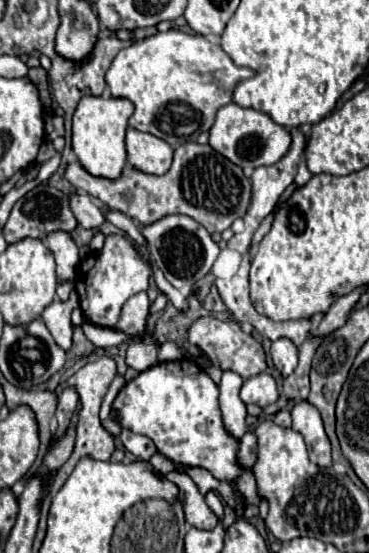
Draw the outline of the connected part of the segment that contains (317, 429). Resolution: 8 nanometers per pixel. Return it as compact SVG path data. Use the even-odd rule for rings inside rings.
M297 401L291 409L291 417L293 417L293 429L299 431L307 443L309 459L319 467L331 467L333 465L331 443L323 429L319 411L307 401Z

